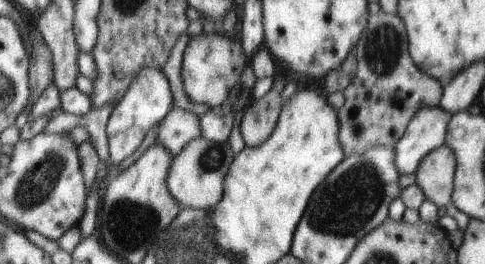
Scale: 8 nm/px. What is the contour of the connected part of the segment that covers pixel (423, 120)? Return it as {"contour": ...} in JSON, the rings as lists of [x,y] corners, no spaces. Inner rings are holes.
{"contour":[[[442,106],[420,108],[395,143],[395,164],[400,175],[417,173],[424,156],[445,143],[447,125],[452,117]]]}

